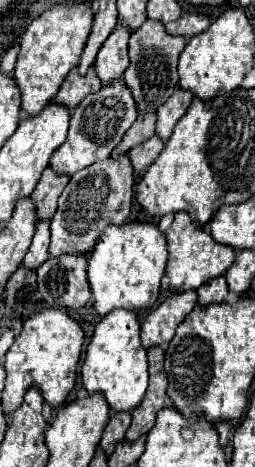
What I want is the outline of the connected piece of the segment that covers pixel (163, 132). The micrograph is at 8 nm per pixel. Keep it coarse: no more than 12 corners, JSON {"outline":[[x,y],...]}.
{"outline":[[184,88],[160,106],[156,134],[168,140],[186,114],[192,92]]}

